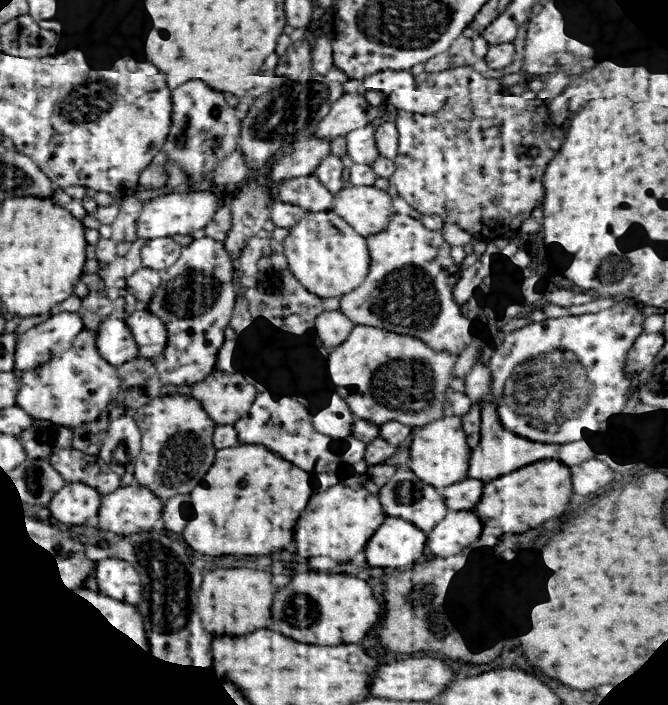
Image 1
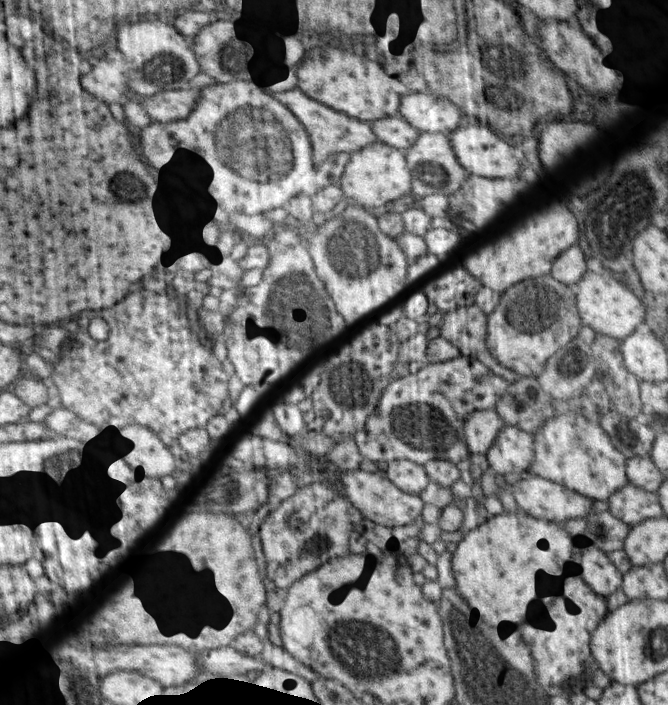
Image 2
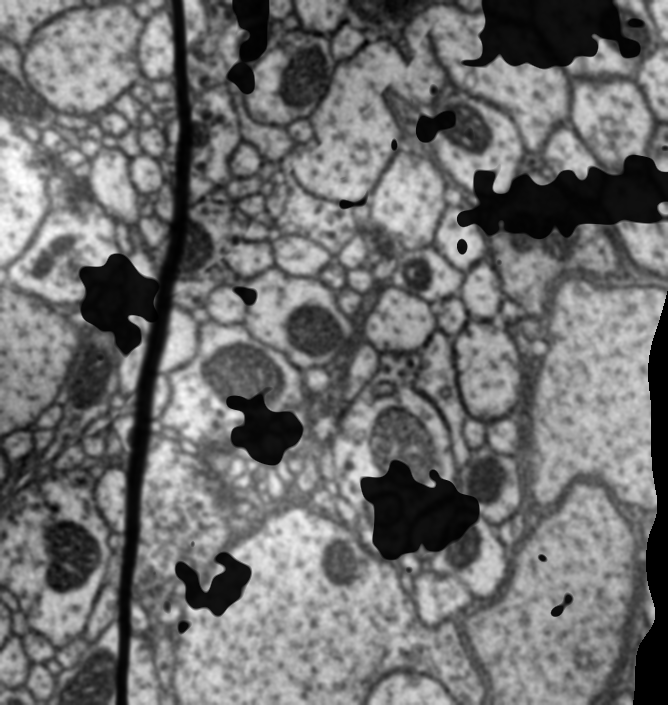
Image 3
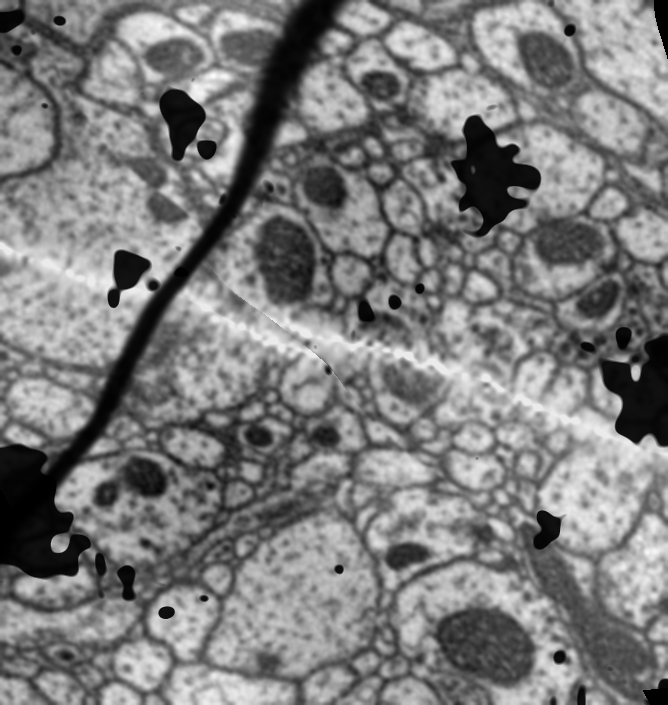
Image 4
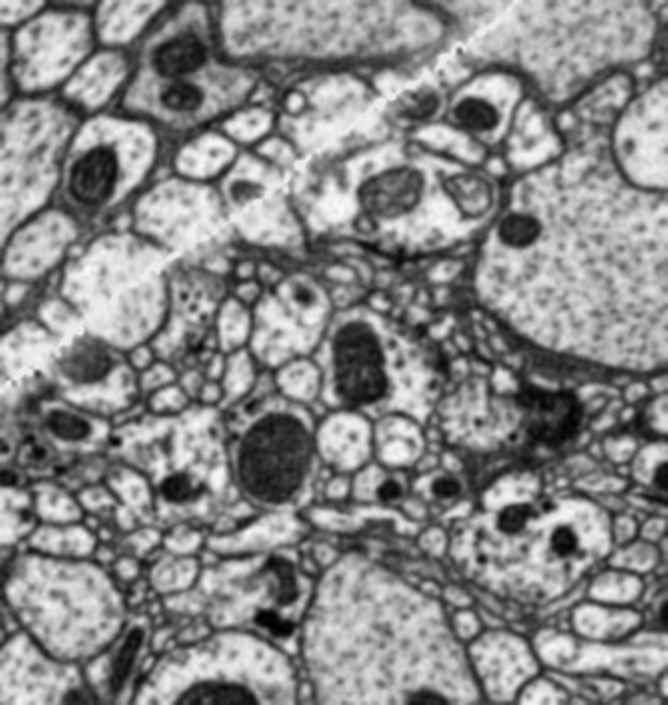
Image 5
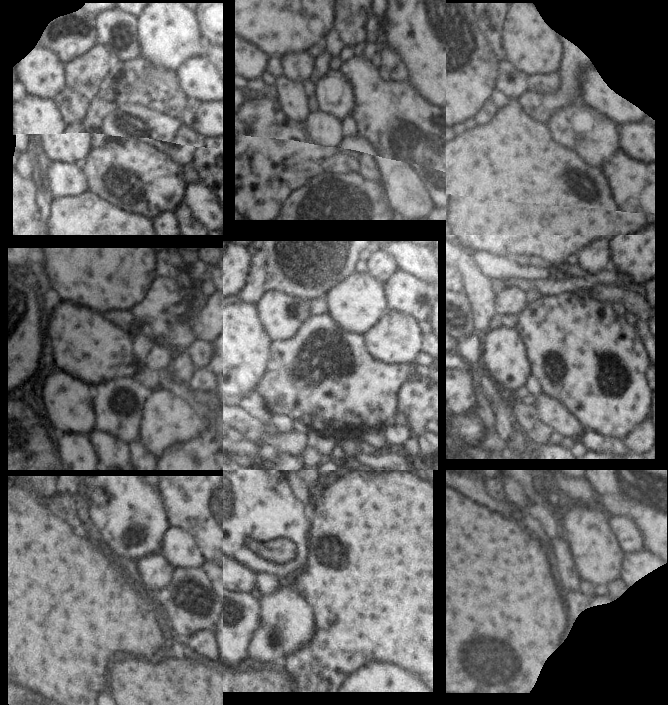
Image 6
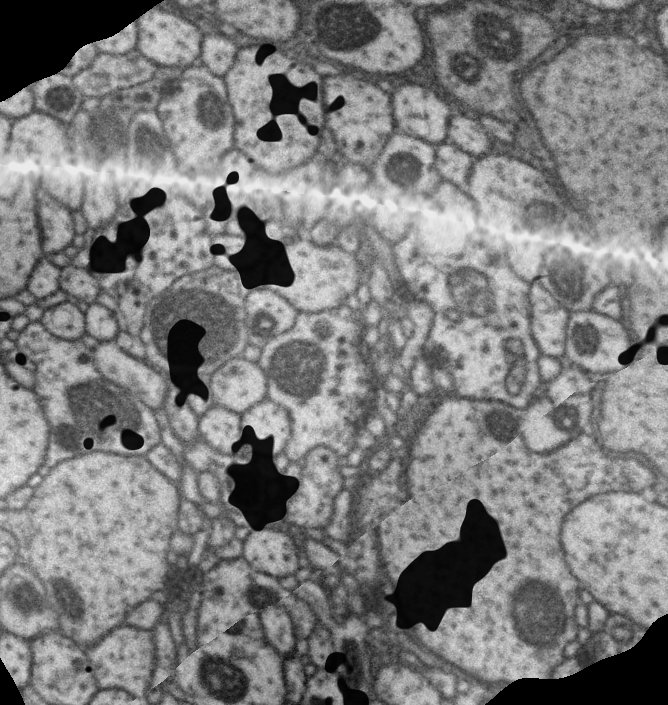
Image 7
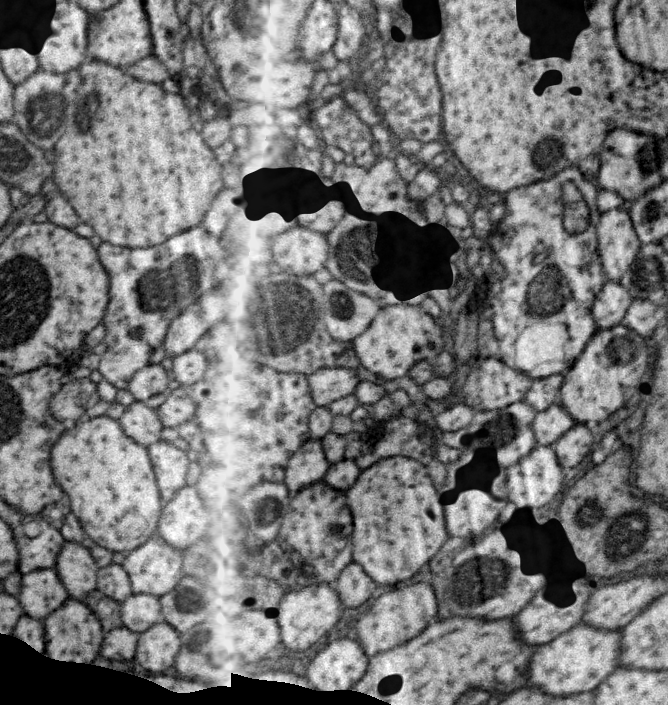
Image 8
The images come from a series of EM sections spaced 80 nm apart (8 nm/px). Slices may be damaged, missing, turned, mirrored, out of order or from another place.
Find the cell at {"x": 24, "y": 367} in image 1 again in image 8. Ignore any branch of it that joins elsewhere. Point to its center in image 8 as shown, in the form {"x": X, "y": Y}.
{"x": 170, "y": 463}

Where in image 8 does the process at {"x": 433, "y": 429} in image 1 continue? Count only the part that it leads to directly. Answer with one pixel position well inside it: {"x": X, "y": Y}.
{"x": 491, "y": 384}

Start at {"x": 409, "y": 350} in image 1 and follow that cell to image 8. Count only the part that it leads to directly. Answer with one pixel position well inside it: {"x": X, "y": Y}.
{"x": 400, "y": 336}

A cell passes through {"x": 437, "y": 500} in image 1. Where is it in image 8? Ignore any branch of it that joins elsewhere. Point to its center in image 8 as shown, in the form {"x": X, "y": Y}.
{"x": 505, "y": 435}

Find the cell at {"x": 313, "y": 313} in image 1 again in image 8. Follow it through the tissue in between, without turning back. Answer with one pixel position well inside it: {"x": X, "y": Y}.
{"x": 277, "y": 320}

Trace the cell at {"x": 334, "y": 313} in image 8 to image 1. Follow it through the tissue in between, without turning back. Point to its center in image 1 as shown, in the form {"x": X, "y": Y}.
{"x": 334, "y": 326}

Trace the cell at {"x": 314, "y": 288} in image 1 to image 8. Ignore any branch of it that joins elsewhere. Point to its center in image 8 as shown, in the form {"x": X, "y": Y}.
{"x": 298, "y": 250}

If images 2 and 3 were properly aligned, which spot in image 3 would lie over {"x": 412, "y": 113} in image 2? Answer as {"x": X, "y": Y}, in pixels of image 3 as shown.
{"x": 477, "y": 311}

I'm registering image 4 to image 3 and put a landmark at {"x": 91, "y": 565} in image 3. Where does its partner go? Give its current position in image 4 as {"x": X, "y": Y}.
{"x": 126, "y": 463}

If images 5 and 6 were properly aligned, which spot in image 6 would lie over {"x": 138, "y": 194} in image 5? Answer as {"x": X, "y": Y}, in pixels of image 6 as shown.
{"x": 45, "y": 332}

